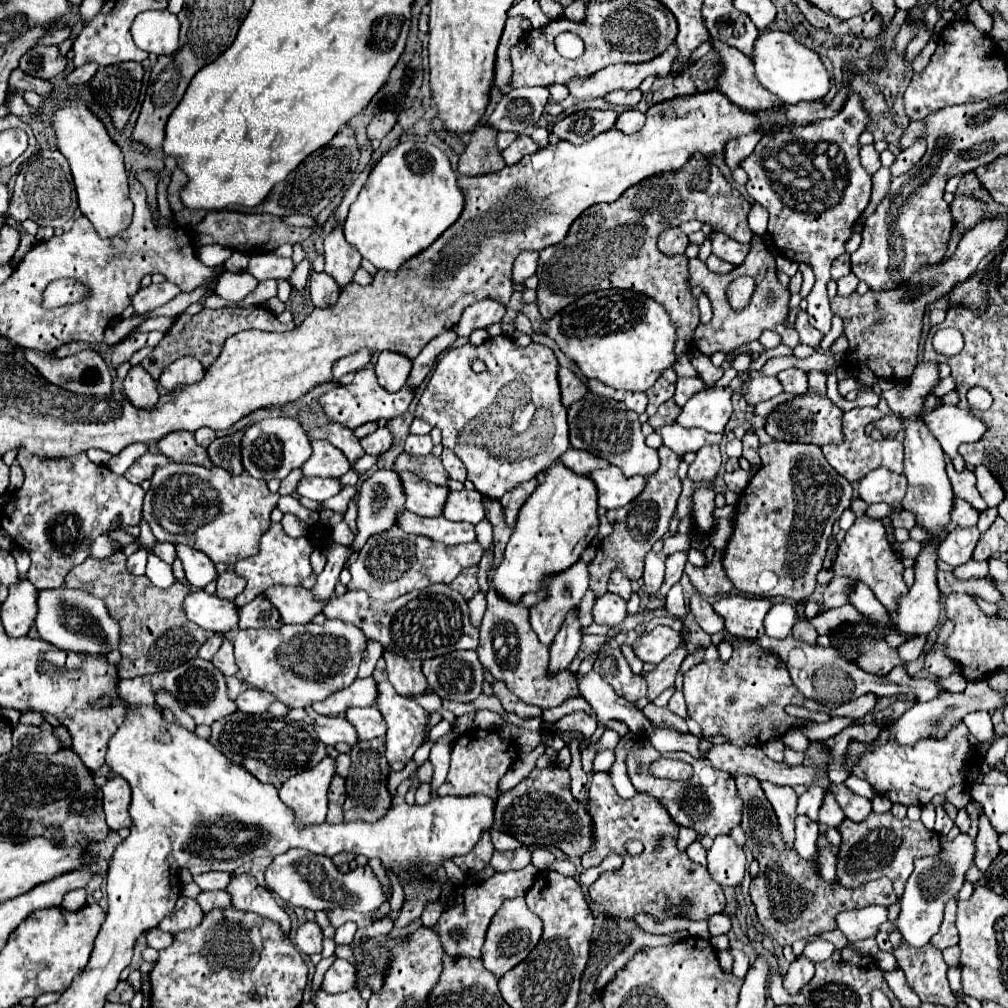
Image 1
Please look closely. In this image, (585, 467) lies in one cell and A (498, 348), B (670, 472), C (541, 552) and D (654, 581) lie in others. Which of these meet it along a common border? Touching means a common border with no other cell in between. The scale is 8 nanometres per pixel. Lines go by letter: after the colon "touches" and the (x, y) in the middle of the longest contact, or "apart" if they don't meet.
A: touches (564, 452)
B: apart
C: touches (572, 469)
D: apart

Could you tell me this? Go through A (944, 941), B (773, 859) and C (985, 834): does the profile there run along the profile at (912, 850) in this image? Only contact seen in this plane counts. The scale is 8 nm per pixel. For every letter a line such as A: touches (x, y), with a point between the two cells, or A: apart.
A: apart
B: touches (871, 880)
C: apart

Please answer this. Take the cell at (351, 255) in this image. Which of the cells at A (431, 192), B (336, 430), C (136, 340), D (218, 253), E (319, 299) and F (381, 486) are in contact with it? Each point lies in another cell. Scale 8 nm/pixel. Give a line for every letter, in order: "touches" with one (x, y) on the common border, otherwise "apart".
A: touches (350, 242)
B: apart
C: apart
D: apart
E: touches (333, 278)
F: apart

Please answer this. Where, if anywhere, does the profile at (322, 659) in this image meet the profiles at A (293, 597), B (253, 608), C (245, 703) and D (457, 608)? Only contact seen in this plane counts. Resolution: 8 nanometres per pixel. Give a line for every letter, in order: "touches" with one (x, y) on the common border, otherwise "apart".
A: touches (298, 623)
B: touches (262, 627)
C: touches (264, 690)
D: touches (350, 624)

